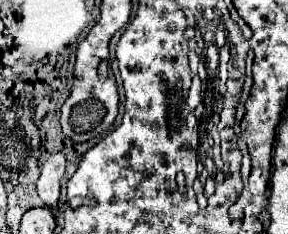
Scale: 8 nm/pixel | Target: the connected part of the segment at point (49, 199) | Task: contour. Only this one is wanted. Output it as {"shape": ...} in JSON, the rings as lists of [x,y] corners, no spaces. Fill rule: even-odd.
{"shape":[[[57,152],[43,164],[41,176],[37,180],[37,194],[45,202],[45,206],[51,208],[59,202],[59,188],[63,176],[65,176],[65,154]]]}

